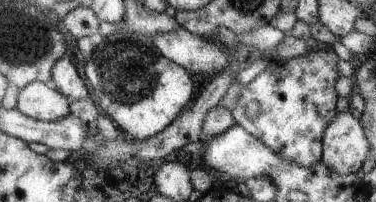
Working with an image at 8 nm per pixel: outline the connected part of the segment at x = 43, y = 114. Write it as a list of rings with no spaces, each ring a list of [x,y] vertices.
[[[35,81],[18,93],[16,106],[23,114],[40,121],[56,121],[70,115],[67,97],[46,83]]]

